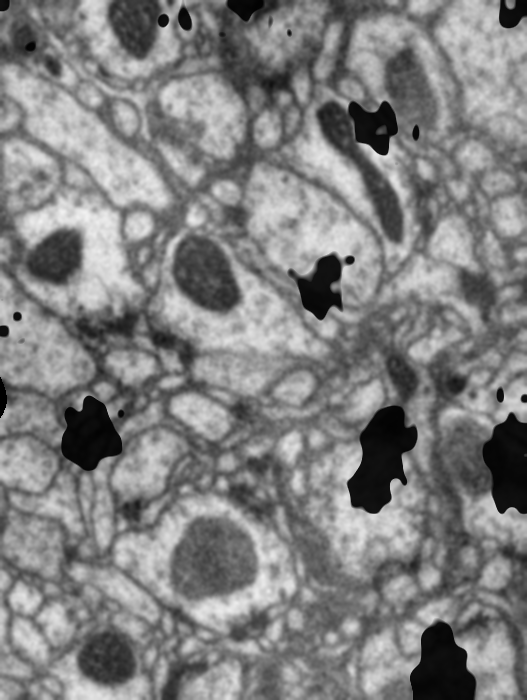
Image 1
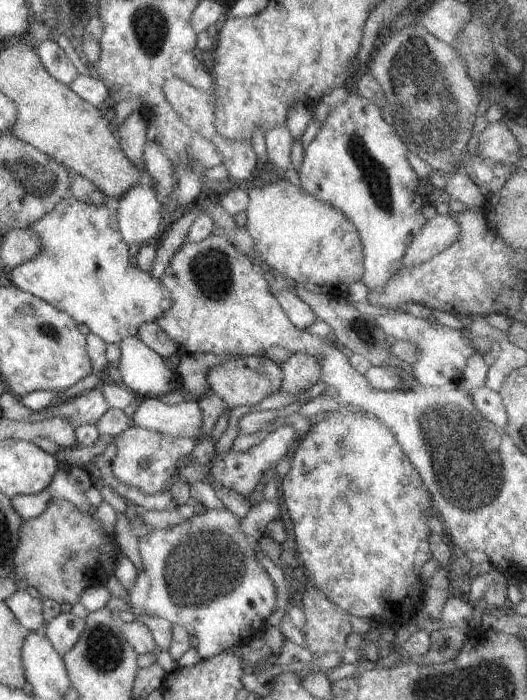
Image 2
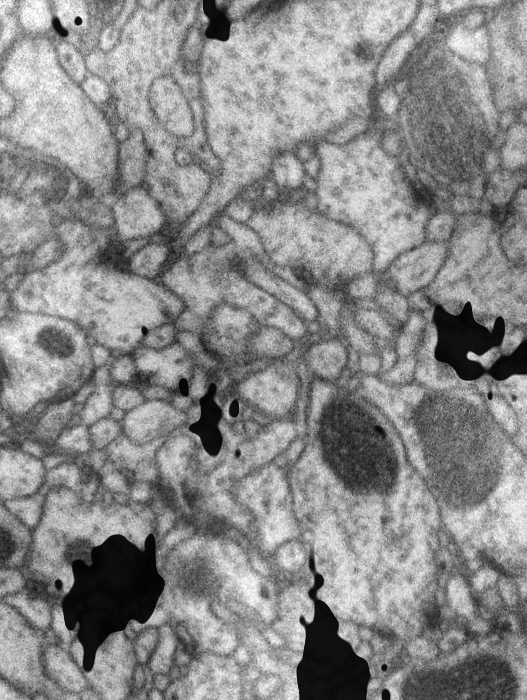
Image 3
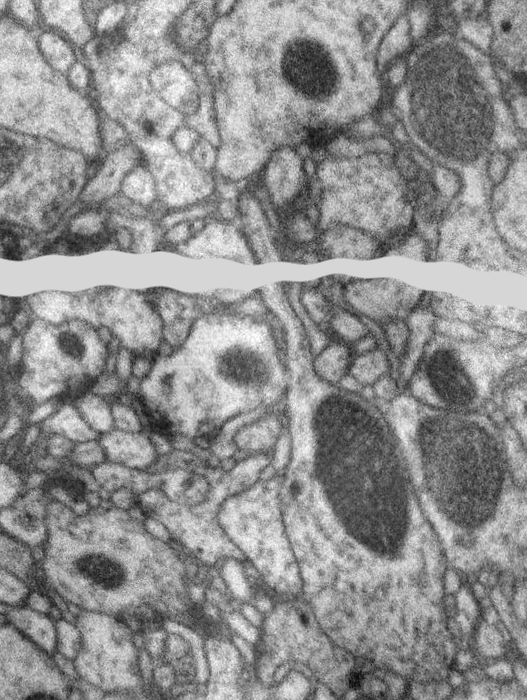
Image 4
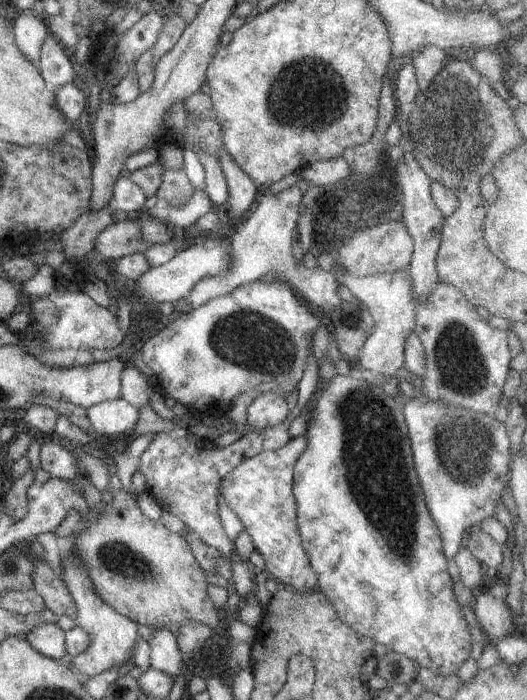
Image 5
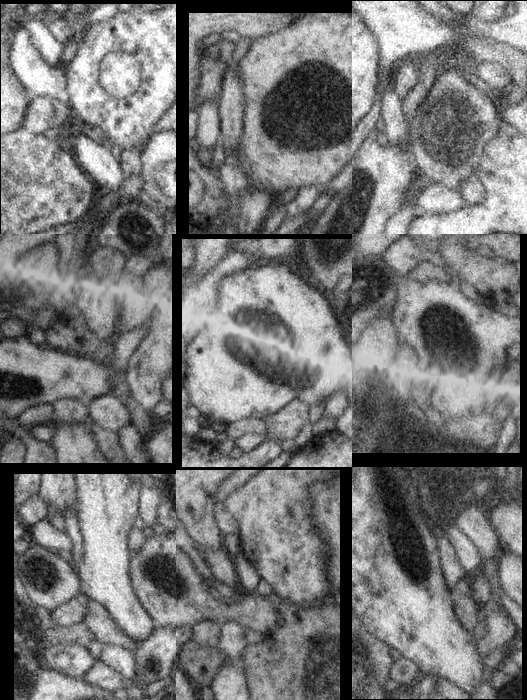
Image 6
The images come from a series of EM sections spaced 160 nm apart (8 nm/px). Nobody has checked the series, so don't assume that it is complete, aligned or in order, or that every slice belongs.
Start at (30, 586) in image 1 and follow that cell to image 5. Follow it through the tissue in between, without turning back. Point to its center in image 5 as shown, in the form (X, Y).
(48, 640)

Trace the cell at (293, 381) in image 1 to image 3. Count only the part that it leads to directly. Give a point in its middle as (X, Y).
(327, 360)

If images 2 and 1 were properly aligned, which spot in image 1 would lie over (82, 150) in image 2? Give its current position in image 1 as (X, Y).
(80, 149)

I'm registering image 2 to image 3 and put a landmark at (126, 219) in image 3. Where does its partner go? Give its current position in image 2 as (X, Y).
(127, 213)

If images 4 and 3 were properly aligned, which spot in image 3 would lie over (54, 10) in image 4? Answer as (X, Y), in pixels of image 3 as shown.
(70, 20)

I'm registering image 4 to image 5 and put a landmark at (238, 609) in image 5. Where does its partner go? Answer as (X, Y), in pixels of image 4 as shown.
(237, 624)

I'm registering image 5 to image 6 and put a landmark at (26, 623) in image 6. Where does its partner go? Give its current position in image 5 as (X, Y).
(5, 614)

